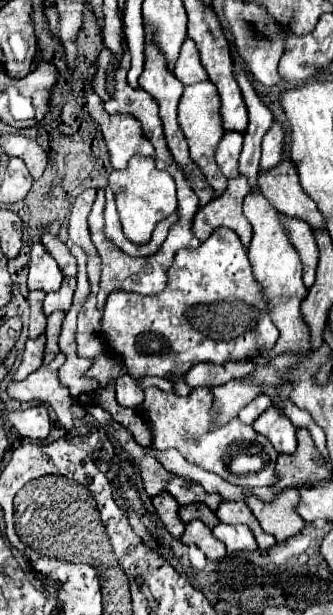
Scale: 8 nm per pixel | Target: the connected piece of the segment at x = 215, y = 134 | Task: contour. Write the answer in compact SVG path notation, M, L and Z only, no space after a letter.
M211 81L185 87L183 97L179 101L179 125L181 125L181 131L183 131L185 139L187 139L191 159L201 169L201 173L205 175L209 187L213 189L213 199L219 197L227 187L227 179L225 179L225 175L221 173L221 169L219 169L219 165L215 161L215 147L221 141L225 131L223 131L223 123L221 123L221 101L219 101L217 89L213 87Z

